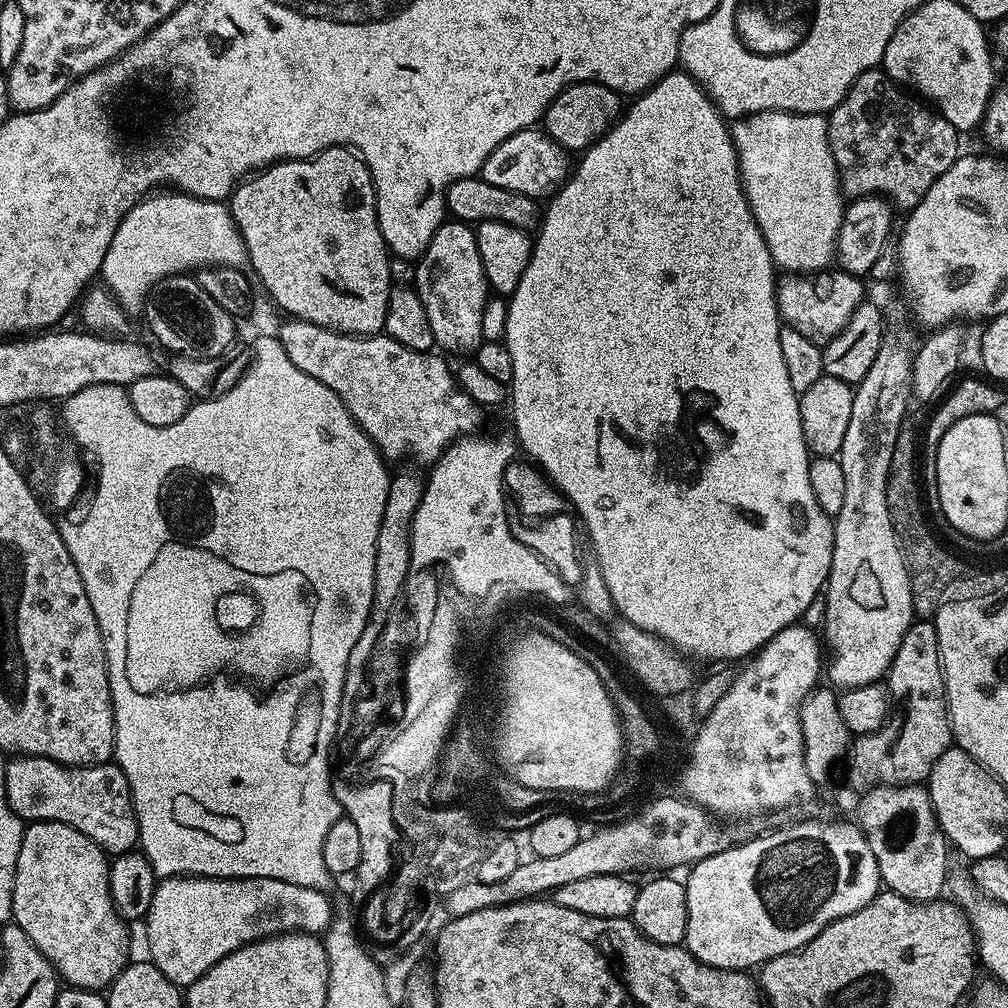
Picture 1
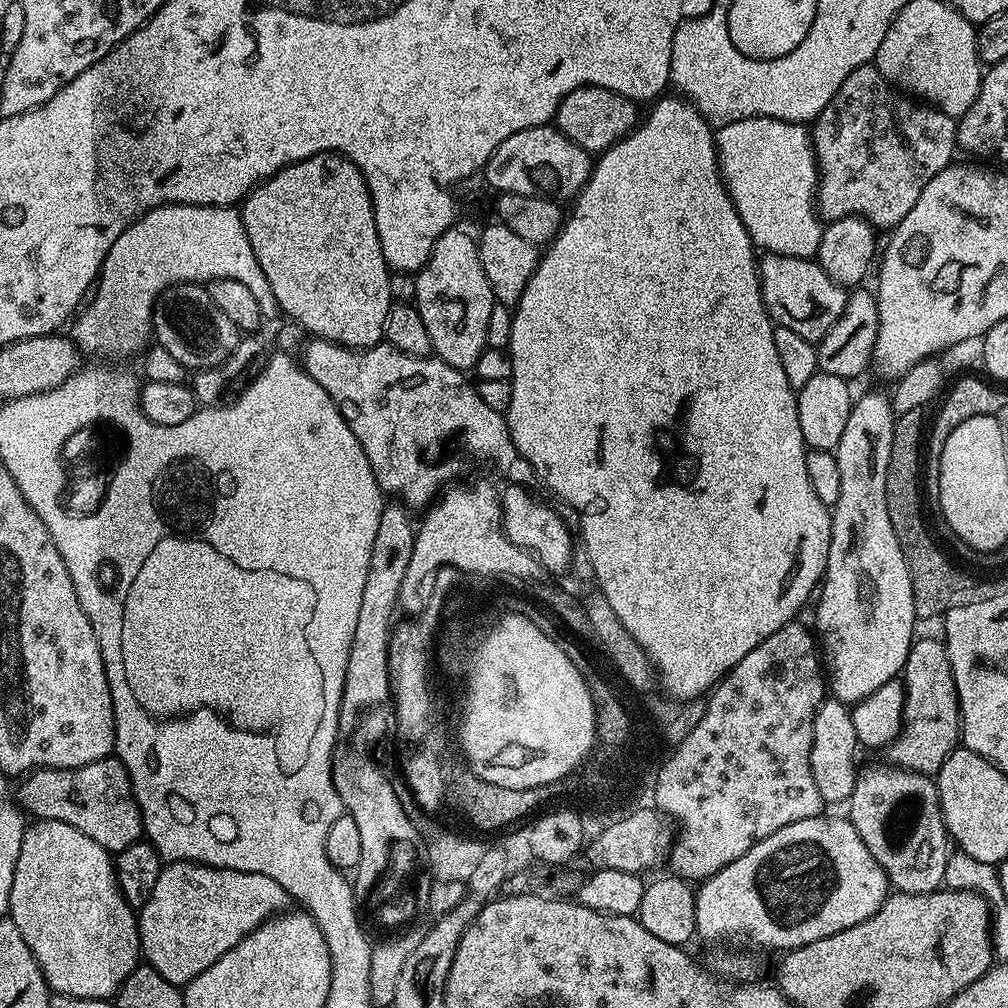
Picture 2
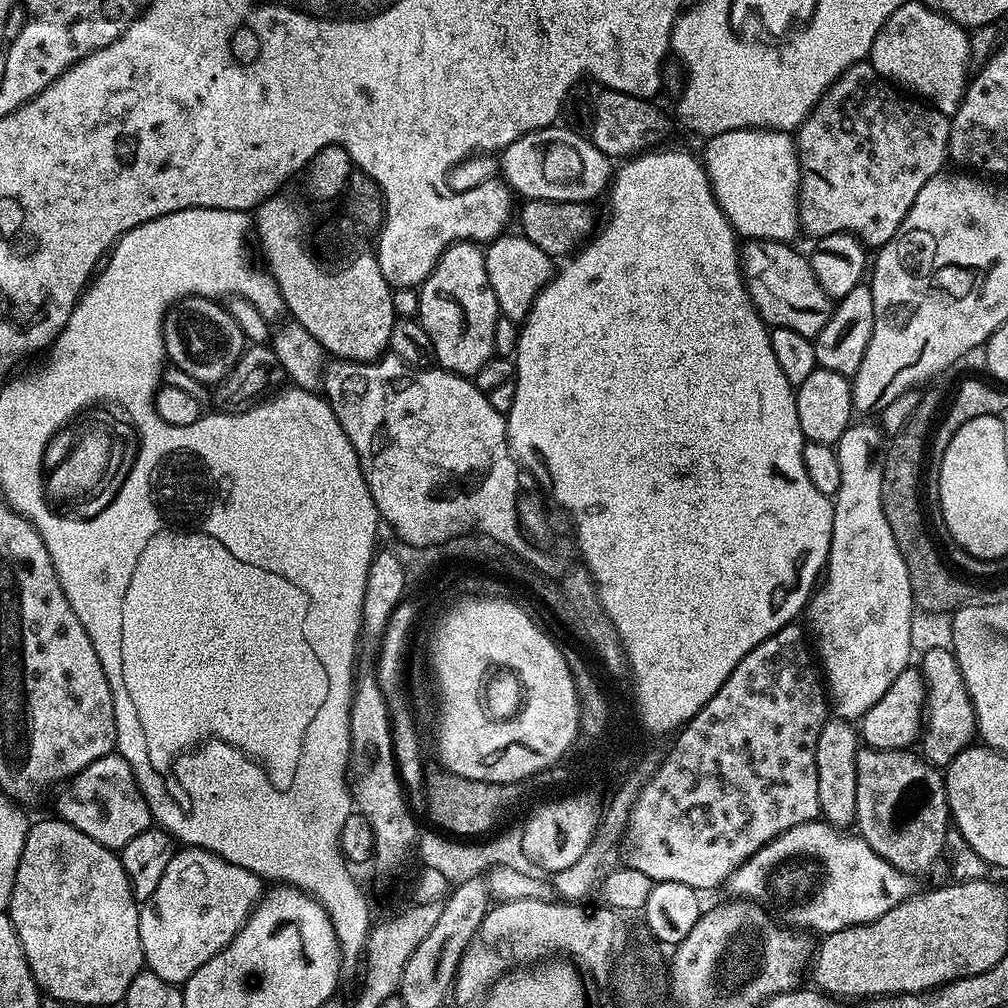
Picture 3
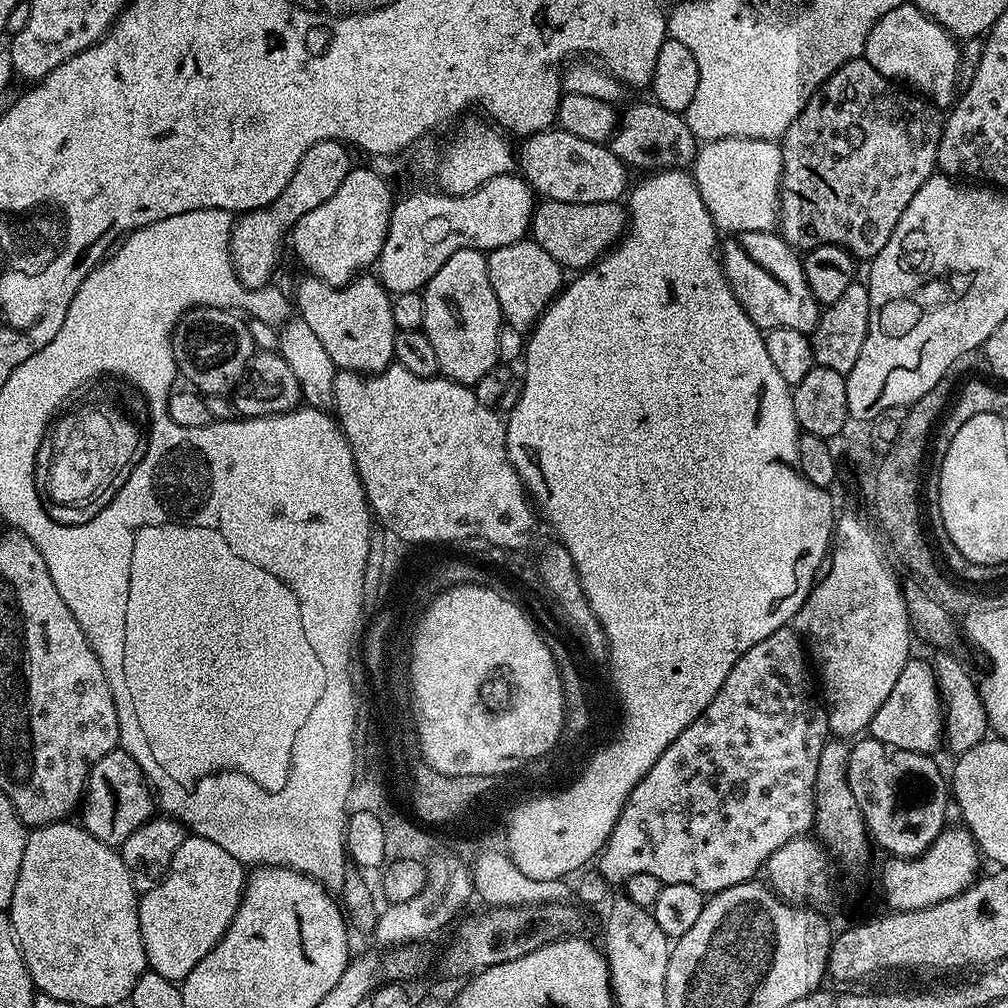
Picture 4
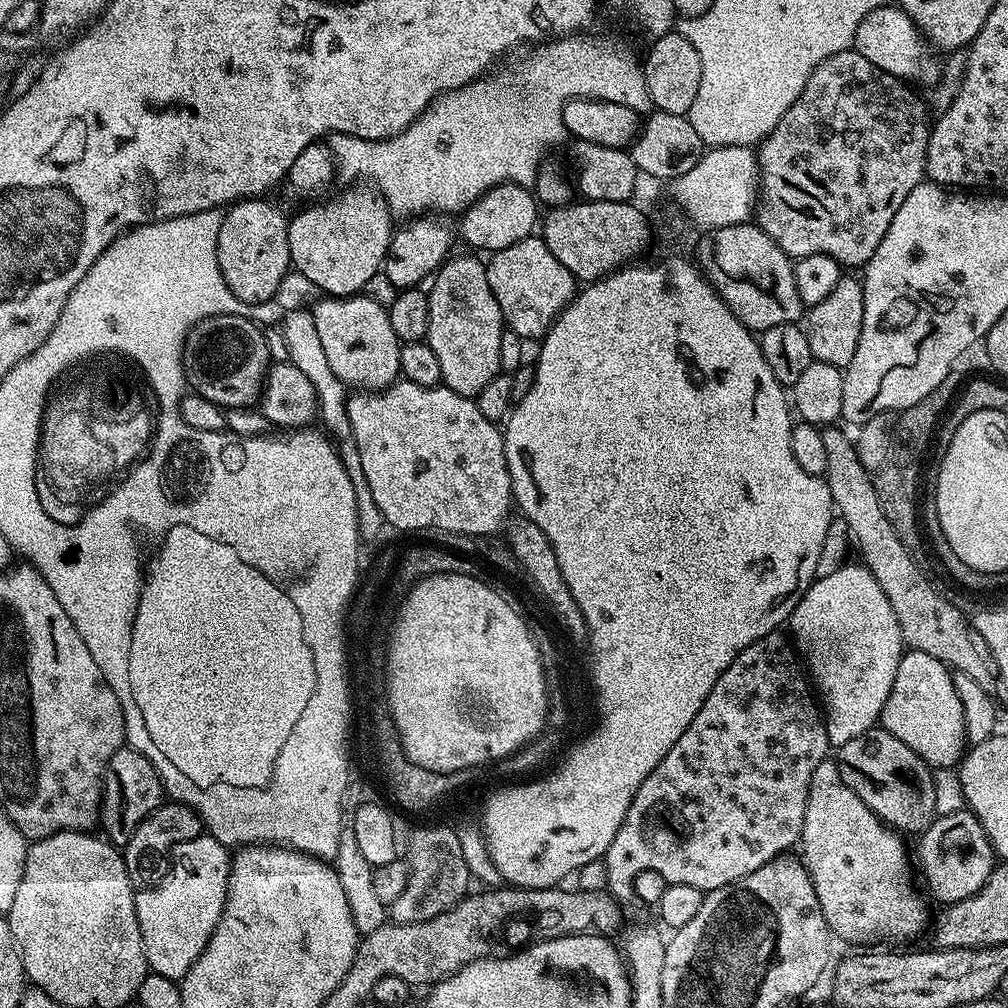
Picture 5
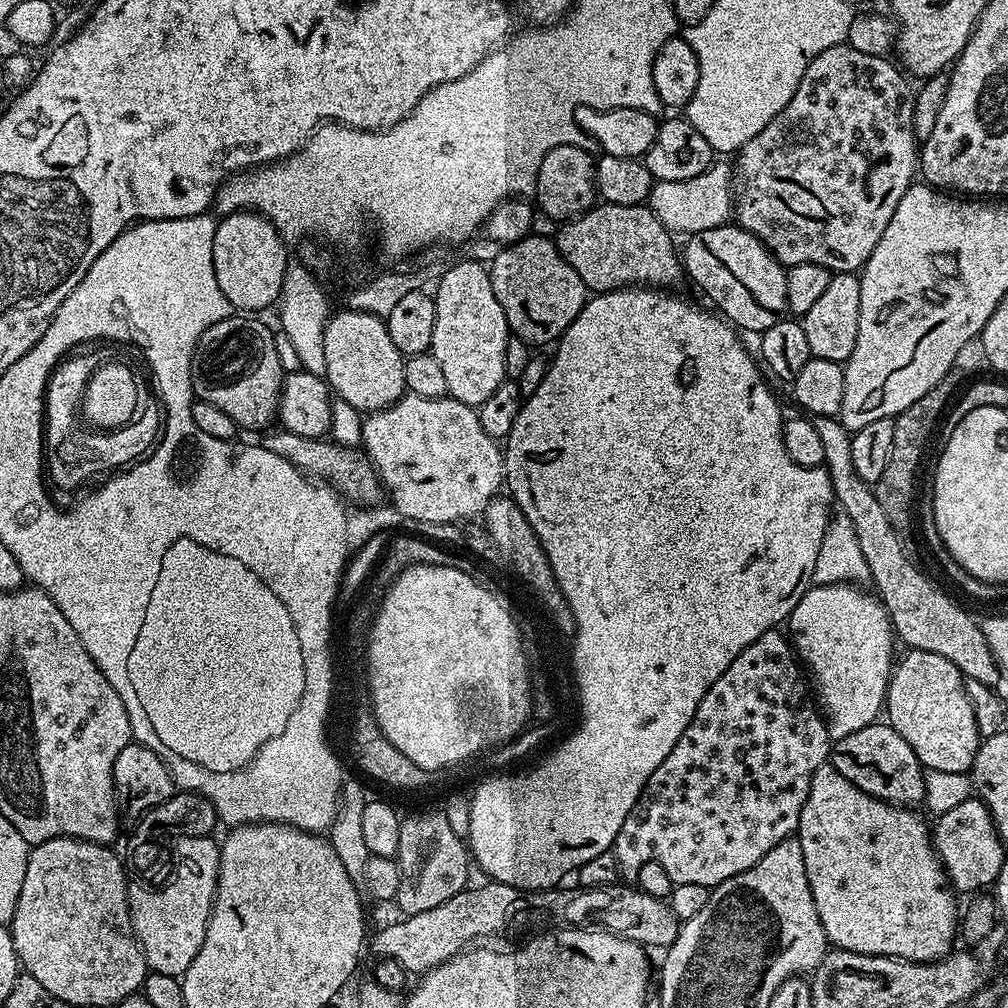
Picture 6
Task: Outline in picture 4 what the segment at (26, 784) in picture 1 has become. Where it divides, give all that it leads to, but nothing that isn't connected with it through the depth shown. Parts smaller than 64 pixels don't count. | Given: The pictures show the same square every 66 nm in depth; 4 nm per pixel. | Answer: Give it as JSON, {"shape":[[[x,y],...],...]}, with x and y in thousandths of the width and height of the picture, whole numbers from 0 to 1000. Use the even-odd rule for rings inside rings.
{"shape":[[[116,740],[105,752],[97,752],[97,756],[87,769],[87,781],[83,784],[81,819],[97,835],[108,837],[110,841],[118,842],[120,837],[133,827],[142,817],[153,810],[153,787],[143,766],[129,752],[129,748]]]}

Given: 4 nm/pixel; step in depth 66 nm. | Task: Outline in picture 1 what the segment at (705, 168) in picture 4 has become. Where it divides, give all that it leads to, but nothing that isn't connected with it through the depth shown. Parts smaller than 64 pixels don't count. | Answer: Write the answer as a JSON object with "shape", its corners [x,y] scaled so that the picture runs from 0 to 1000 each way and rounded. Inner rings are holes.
{"shape":[[[749,111],[733,116],[725,124],[724,132],[734,170],[734,184],[748,212],[748,220],[762,241],[767,262],[782,272],[805,272],[820,267],[827,258],[829,233],[839,205],[833,178],[829,174],[829,162],[821,144],[820,118],[813,113]]]}

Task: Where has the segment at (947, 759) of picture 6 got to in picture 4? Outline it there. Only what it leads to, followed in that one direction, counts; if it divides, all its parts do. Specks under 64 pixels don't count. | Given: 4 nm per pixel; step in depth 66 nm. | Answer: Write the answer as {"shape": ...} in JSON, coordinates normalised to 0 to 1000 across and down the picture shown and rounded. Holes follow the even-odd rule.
{"shape":[[[905,653],[899,661],[895,661],[891,677],[887,677],[883,688],[879,688],[879,696],[871,700],[871,708],[867,708],[860,725],[865,732],[895,744],[925,748],[929,741],[934,741],[937,733],[937,697],[933,694],[929,670],[920,654]]]}

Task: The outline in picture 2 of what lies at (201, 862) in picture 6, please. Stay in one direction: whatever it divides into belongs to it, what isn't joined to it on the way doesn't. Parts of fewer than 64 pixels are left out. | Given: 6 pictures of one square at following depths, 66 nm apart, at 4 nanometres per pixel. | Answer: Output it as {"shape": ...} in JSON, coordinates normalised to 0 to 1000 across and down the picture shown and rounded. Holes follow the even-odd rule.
{"shape":[[[172,853],[164,856],[157,867],[157,875],[153,875],[153,879],[149,883],[149,891],[137,902],[139,942],[142,951],[146,953],[150,960],[157,962],[157,966],[161,966],[161,970],[165,970],[165,974],[176,978],[186,978],[192,970],[196,970],[196,966],[200,966],[200,962],[212,958],[212,954],[216,954],[216,950],[220,950],[220,946],[224,946],[224,942],[236,938],[239,931],[248,928],[262,914],[269,913],[271,909],[283,904],[287,897],[288,890],[286,885],[280,883],[280,879],[276,879],[276,875],[272,875],[272,871],[264,871],[264,867],[248,867],[247,865],[237,865],[236,863],[209,861],[203,857],[189,857],[188,853]]]}

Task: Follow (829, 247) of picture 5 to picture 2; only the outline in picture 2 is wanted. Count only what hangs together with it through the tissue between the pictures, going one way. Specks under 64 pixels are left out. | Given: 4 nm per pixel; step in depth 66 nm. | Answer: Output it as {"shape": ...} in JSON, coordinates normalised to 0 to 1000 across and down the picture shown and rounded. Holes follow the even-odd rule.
{"shape":[[[868,63],[857,63],[831,85],[831,93],[823,97],[819,109],[812,113],[804,127],[806,148],[810,151],[812,186],[810,205],[818,219],[854,214],[870,228],[884,228],[907,208],[911,192],[923,177],[927,177],[945,162],[944,150],[949,150],[949,120],[917,101],[902,97],[878,79]]]}

